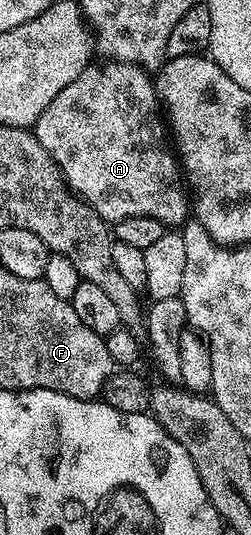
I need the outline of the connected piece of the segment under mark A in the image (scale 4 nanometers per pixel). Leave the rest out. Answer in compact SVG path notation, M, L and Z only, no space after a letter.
M93 62L82 73L78 73L78 77L74 77L74 81L70 81L70 85L66 85L66 89L62 89L62 93L58 93L54 97L54 101L46 106L46 111L36 121L35 137L42 145L42 149L46 149L46 153L50 153L50 157L56 162L56 167L63 175L72 194L80 196L84 202L89 203L104 218L105 223L115 225L121 223L126 217L154 217L169 228L179 228L189 218L190 195L186 190L185 180L182 178L182 167L178 162L177 152L170 146L170 135L166 130L165 120L162 118L162 104L158 98L157 84L154 82L153 76L136 63L104 62L108 63Z

